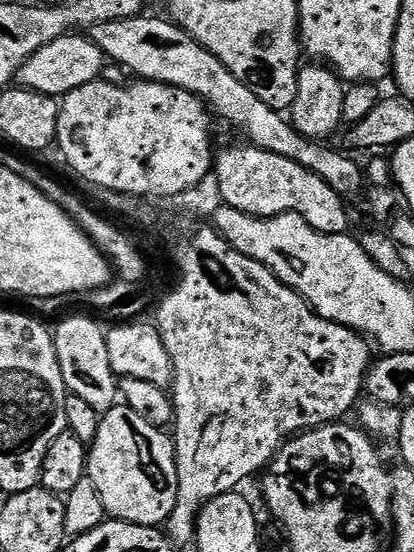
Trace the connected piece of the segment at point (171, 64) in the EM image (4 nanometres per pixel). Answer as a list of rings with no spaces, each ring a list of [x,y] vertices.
[[[148,16],[98,23],[86,29],[86,36],[101,49],[103,56],[126,68],[131,74],[134,72],[138,74],[135,76],[147,82],[184,89],[205,101],[216,115],[218,113],[230,124],[243,127],[251,146],[282,155],[312,170],[341,197],[351,199],[361,191],[363,183],[366,183],[366,175],[352,158],[300,134],[281,112],[274,111],[260,101],[222,61],[208,53],[182,27],[164,17]]]

